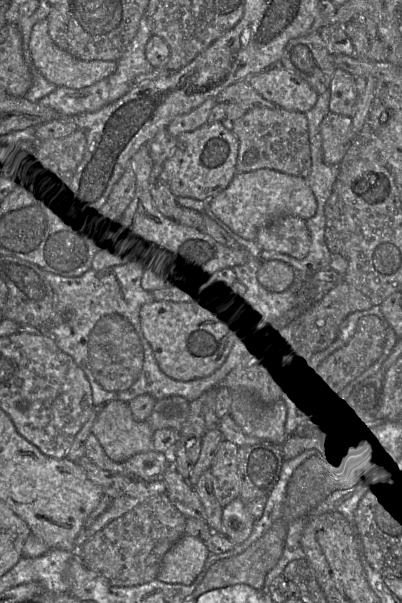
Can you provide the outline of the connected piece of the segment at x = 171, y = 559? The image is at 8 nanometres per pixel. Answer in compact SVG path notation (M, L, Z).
M184 534L165 554L156 579L190 585L201 572L209 553L205 542Z

